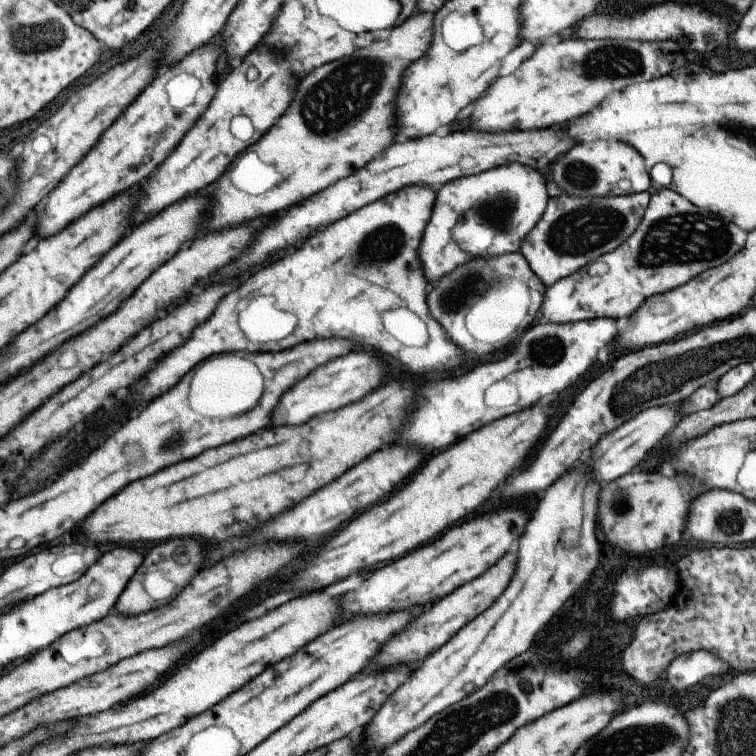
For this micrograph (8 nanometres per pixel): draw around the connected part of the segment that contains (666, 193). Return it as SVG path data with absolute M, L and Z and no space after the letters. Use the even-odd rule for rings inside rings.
M657 187L657 192L650 195L637 228L627 237L627 240L621 242L615 250L602 254L573 274L556 280L545 289L538 309L540 321L568 323L594 318L617 320L617 318L630 317L645 298L675 290L704 270L719 266L725 260L728 261L744 245L745 239L746 232L735 226L733 222L727 222L720 215L691 204L686 198L667 187Z

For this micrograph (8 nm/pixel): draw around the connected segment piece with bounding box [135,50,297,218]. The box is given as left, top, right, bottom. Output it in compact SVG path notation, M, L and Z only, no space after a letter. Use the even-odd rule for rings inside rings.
M253 50L247 54L237 68L231 67L227 70L229 74L225 80L219 84L217 94L213 94L209 106L197 118L197 122L187 130L185 138L173 148L173 152L157 166L157 174L151 174L147 182L143 182L137 190L137 202L135 202L135 214L147 218L157 212L161 212L165 206L203 190L207 184L211 184L223 170L225 166L249 144L253 144L289 106L291 96L293 96L293 84L297 78L289 76L289 68L285 62L281 62L281 56L271 52L257 52ZM255 76L255 78L247 78ZM235 114L245 114L251 118L251 124L255 126L253 136L247 142L239 142L231 136L229 132L229 120Z

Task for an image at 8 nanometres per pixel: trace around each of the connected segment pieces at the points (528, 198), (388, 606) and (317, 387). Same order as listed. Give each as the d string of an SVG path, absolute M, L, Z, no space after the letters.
M519 163L505 164L441 185L435 194L431 216L423 230L421 244L417 249L421 272L423 272L423 278L427 280L427 285L431 286L441 276L449 274L457 266L471 260L471 254L462 250L455 243L450 232L465 210L477 210L477 214L481 214L481 218L485 218L485 222L489 222L489 226L497 226L497 238L493 238L493 246L489 246L489 250L513 250L513 253L517 253L525 234L541 218L548 197L546 181L541 174L529 166Z
M497 510L491 514L483 514L459 526L453 526L431 544L425 544L405 554L403 558L373 570L357 588L337 598L341 606L341 618L349 620L355 616L389 614L407 610L411 606L426 608L432 605L493 566L507 552L507 548L513 546L511 542L517 540L517 536L523 532L523 526L527 523L525 516L527 514L523 514L521 510Z
M365 351L353 352L347 356L339 356L335 360L325 362L323 366L317 366L311 370L305 378L295 382L287 392L281 394L279 402L271 414L273 426L299 426L305 424L309 418L337 410L345 404L351 404L355 400L361 400L365 392L369 394L381 380L381 364L373 358L373 354L365 354Z

